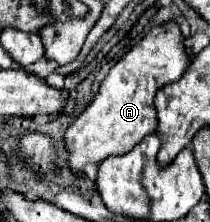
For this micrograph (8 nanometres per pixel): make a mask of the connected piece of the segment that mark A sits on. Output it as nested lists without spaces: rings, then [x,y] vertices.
[[[167,22],[153,28],[135,48],[131,48],[107,74],[99,94],[87,110],[65,130],[63,140],[69,152],[67,166],[73,174],[85,176],[85,166],[99,166],[109,156],[131,152],[137,142],[157,130],[157,110],[153,104],[155,92],[171,82],[177,82],[187,70],[191,58],[185,54],[185,36],[177,22]]]

